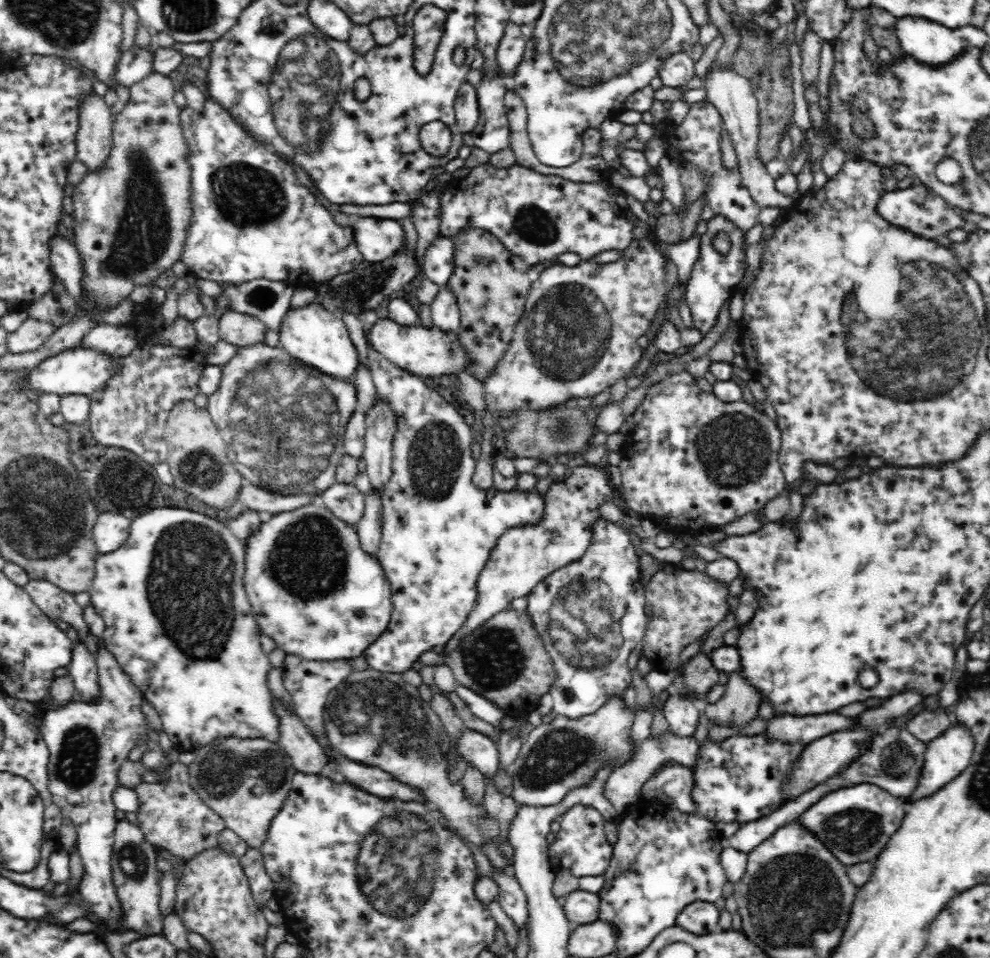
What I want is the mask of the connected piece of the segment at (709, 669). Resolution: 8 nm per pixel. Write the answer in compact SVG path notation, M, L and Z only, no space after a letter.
M698 652L684 664L683 682L677 689L688 698L690 694L707 694L715 684L719 684L718 674L712 655Z

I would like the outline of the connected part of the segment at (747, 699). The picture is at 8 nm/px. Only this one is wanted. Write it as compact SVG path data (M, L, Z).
M734 671L729 675L729 679L725 684L725 692L721 698L715 703L709 704L704 710L713 729L719 729L721 726L734 728L744 728L748 726L758 715L758 707L761 703L761 691L753 686L752 683L745 678L742 671Z

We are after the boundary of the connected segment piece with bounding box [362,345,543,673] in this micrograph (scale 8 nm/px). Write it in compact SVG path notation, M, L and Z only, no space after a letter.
M368 345L368 365L370 365L369 372L377 389L377 397L380 403L384 403L384 407L388 407L388 411L393 414L395 420L395 434L392 442L392 475L390 480L385 484L385 489L381 494L381 511L383 520L381 541L377 560L382 565L382 570L386 576L387 582L391 588L392 610L390 622L387 623L387 628L380 634L374 642L367 646L363 652L363 657L367 660L370 669L378 670L380 672L403 673L410 670L412 664L419 660L419 656L424 654L427 650L432 650L433 646L445 645L450 637L453 637L461 626L465 624L469 614L473 612L478 598L477 578L483 572L485 566L489 562L490 554L497 545L498 539L508 530L514 526L524 526L527 523L535 523L542 518L543 500L542 496L536 491L536 488L529 491L518 491L512 489L511 491L500 491L494 487L482 490L478 489L472 483L472 477L475 473L476 460L472 456L472 432L470 426L464 421L464 418L456 411L456 408L449 404L433 389L422 381L421 376L414 375L410 371L406 371L402 367L395 366L392 362L376 352L372 346Z

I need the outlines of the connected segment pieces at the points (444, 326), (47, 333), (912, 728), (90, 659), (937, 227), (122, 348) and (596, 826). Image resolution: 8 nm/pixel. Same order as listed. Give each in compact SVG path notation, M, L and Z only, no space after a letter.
M442 286L436 298L429 304L433 324L443 332L454 332L459 330L460 316L455 297L450 288Z
M29 316L18 330L10 332L7 337L9 353L24 354L34 352L48 342L50 336L56 332L56 327L51 322L36 320Z
M938 708L933 711L924 710L920 712L916 718L911 718L910 722L906 722L904 726L918 740L929 743L953 724L952 718L946 715L944 709Z
M79 641L78 644L74 644L74 650L71 651L71 661L66 668L72 677L75 692L80 694L83 700L94 699L99 691L95 653Z
M919 181L905 189L896 189L883 194L878 201L877 210L882 218L893 223L894 226L905 227L906 230L928 239L935 239L941 234L946 235L950 230L962 228L965 224L956 207Z
M96 324L84 337L80 347L96 349L98 353L112 355L112 357L129 356L139 347L136 332L128 328L110 327L108 324Z
M584 805L574 806L560 821L560 831L549 844L549 859L555 870L565 867L574 876L600 876L607 872L611 847L606 839L606 820L598 810Z

